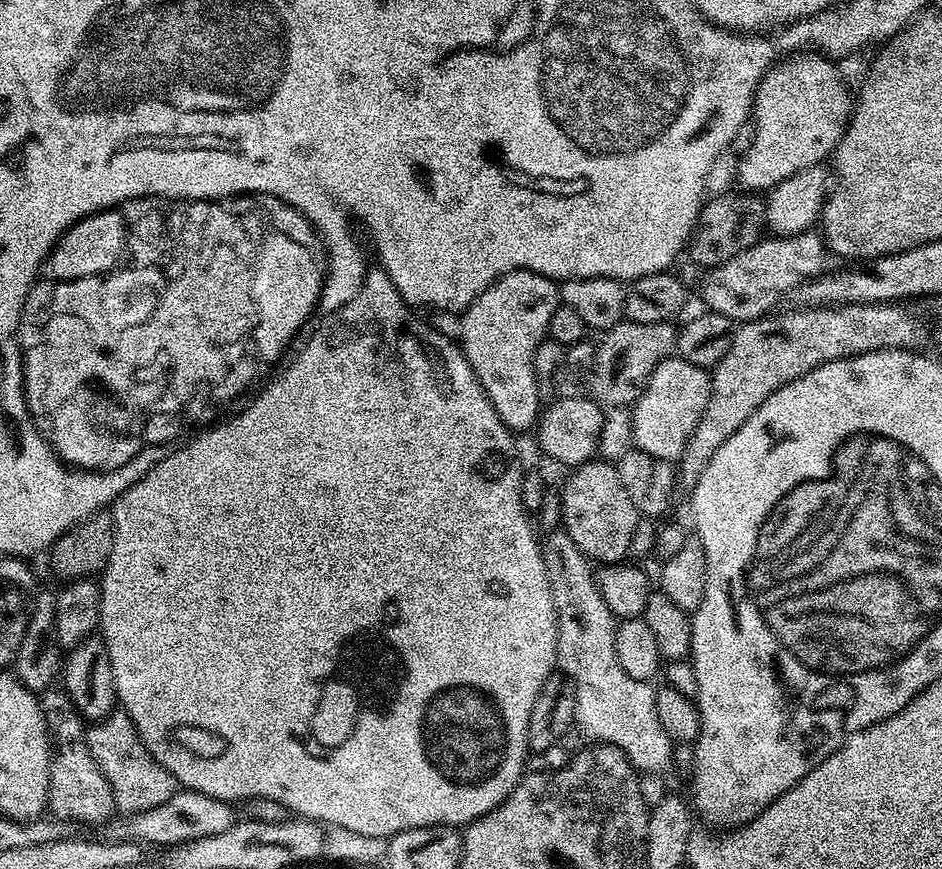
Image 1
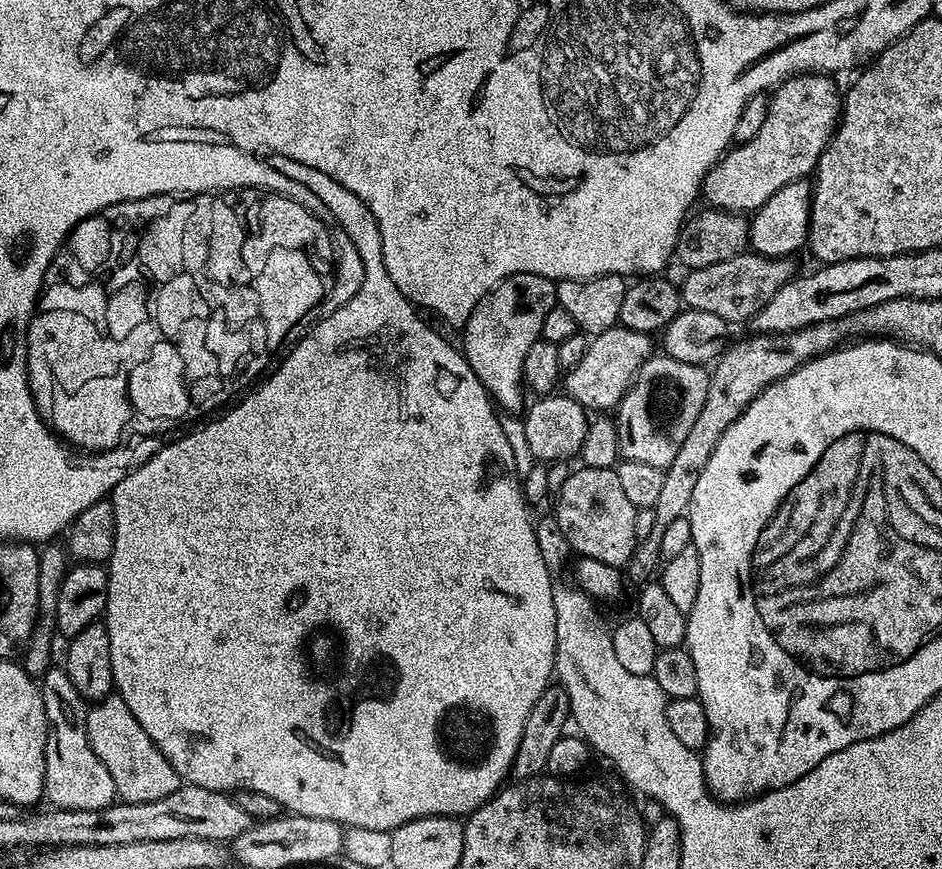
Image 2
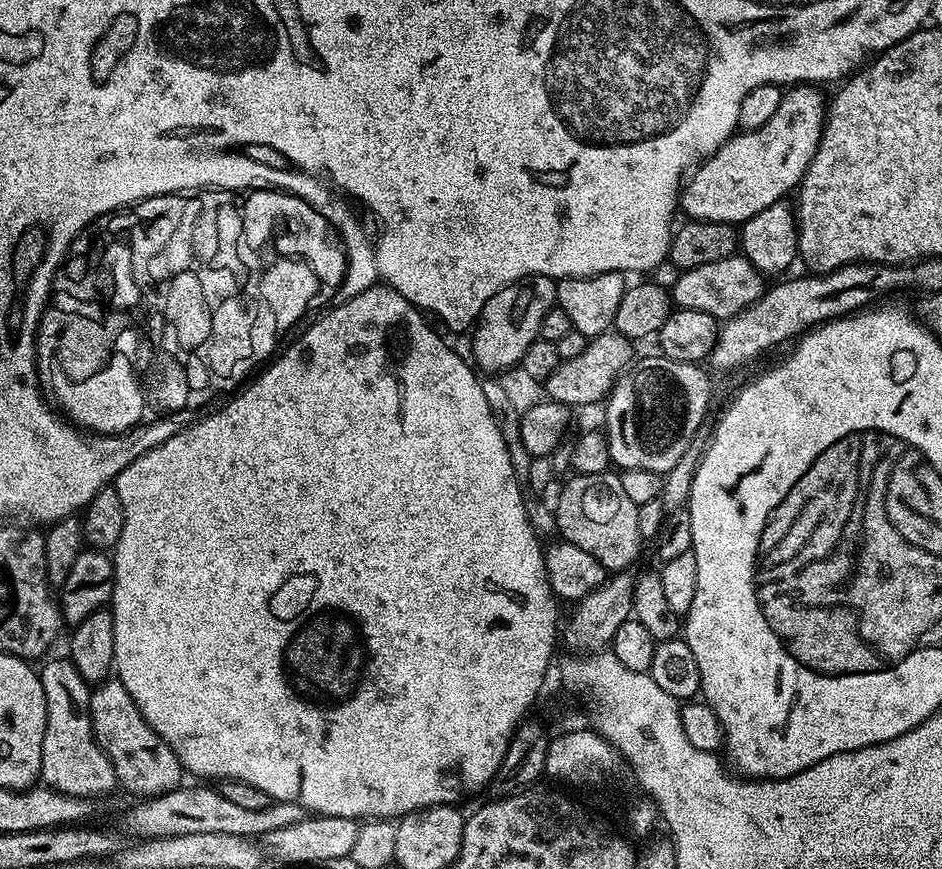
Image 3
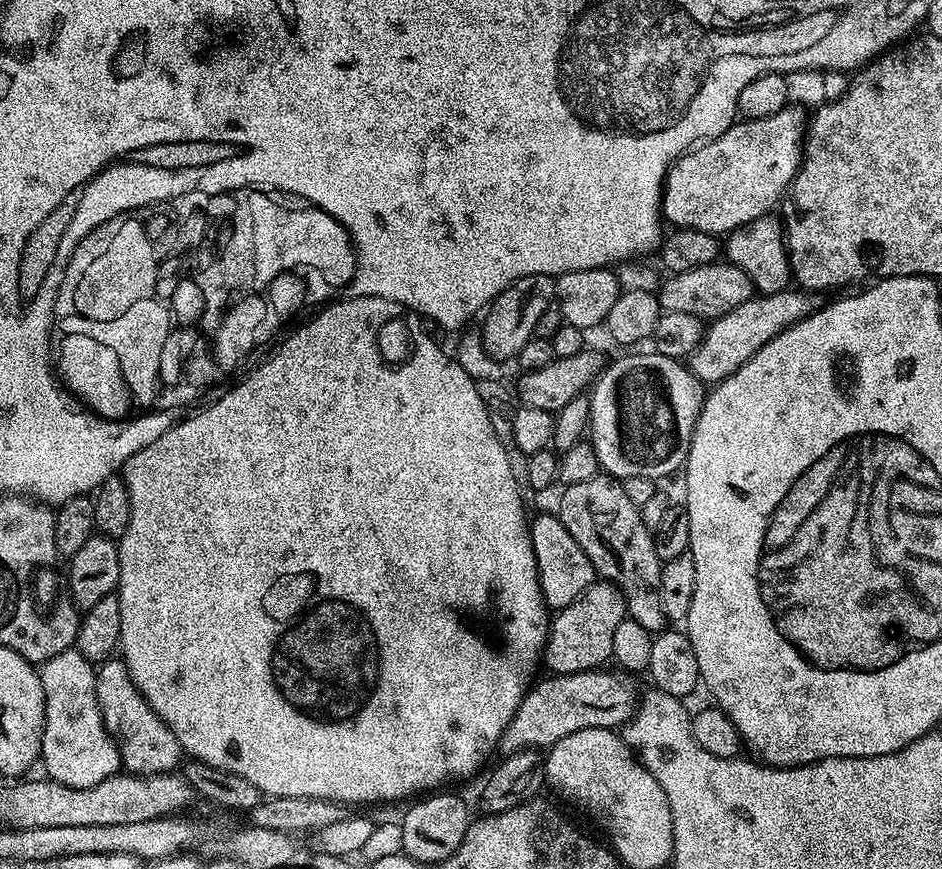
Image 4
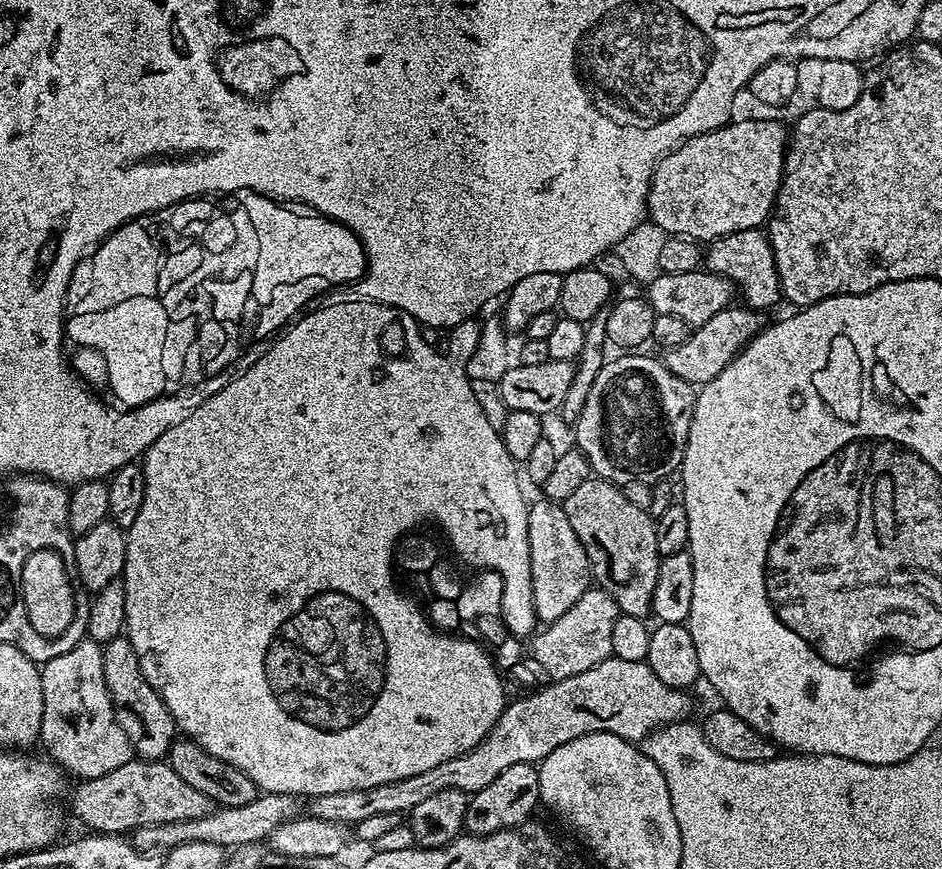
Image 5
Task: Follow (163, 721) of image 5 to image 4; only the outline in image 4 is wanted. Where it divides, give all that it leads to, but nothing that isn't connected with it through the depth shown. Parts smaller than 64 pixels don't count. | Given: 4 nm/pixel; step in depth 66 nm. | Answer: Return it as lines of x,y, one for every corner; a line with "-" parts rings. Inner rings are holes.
108,658
96,668
96,697
102,710
102,722
120,747
120,762
125,773
149,776
175,773
181,767
182,749
178,738
174,738
170,726
166,726
166,722
154,714
150,702
146,702
138,686
134,686
123,659

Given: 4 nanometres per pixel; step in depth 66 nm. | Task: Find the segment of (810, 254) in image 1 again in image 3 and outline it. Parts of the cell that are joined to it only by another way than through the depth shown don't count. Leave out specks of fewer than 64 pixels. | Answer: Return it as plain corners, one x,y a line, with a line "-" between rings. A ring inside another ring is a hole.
733,254
718,262
706,262
706,266
685,268
673,284
670,284
672,303
676,308
703,310
718,321
737,316
766,291
766,280
742,254

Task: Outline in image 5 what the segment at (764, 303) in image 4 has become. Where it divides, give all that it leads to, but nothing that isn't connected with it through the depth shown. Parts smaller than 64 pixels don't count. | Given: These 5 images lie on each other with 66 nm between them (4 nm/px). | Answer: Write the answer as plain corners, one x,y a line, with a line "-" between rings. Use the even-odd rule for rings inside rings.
729,306
718,310
718,314
710,318
710,322
689,331
686,342
663,353
662,359
670,374
678,374
678,378
690,385
703,386
718,378
718,374
722,374
722,370
730,366
733,358
759,334
762,327
761,313
757,309
747,306
736,307

